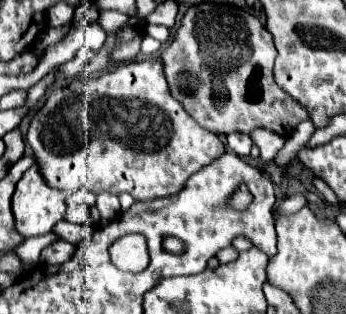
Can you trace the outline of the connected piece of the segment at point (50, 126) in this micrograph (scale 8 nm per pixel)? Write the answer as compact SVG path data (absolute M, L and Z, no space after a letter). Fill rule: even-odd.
M161 59L117 65L111 71L85 79L77 95L71 95L67 87L53 89L45 105L35 113L27 133L27 141L41 165L41 175L51 187L61 191L75 193L87 187L95 195L103 191L113 195L131 193L135 201L153 201L179 193L193 173L225 153L223 141L197 125L197 121L185 113L183 105L171 97Z

